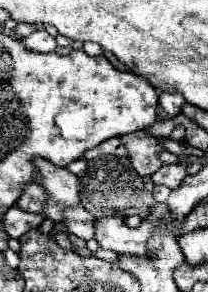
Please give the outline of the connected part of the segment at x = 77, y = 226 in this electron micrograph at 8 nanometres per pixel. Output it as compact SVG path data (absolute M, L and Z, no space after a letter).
M74 207L64 211L64 225L68 231L72 231L76 237L90 241L94 239L94 217L84 207Z

